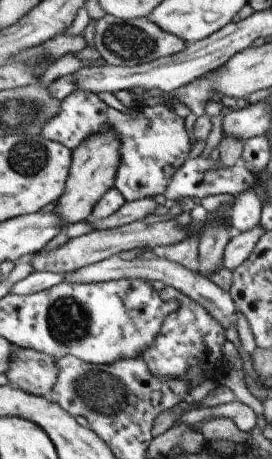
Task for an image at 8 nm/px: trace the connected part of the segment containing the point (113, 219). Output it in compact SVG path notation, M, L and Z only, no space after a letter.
M154 198L140 199L127 202L118 212L111 214L108 218L94 220L90 216L86 221L90 221L93 224L94 230L113 229L133 223L134 221L142 221L158 207L158 202Z

